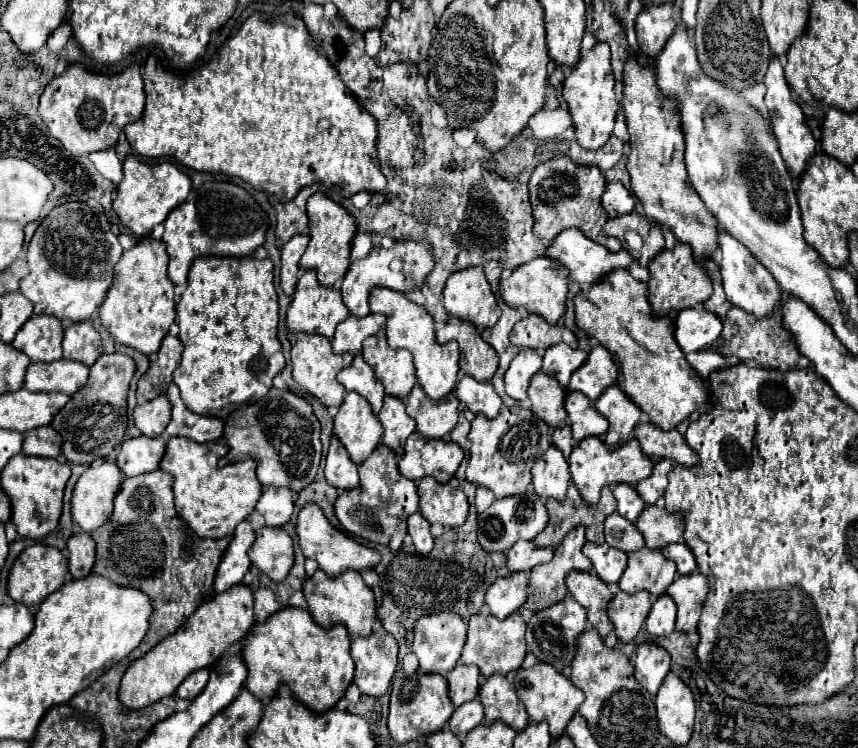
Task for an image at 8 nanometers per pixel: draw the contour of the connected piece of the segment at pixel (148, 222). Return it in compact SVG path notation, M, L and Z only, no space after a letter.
M126 155L124 159L124 177L116 185L116 199L112 201L112 209L116 211L118 219L124 227L128 227L136 237L144 237L152 231L154 225L162 223L168 213L182 205L192 189L192 183L186 173L182 173L172 163L156 163L146 165L138 161L134 155Z

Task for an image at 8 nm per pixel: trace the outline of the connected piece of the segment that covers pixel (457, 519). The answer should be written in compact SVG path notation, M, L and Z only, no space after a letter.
M424 477L418 481L420 513L430 523L440 523L444 527L460 527L468 517L468 499L462 489L454 489L448 483L438 483L436 479Z

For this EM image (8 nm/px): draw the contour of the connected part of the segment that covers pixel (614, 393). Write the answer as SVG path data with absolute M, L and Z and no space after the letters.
M614 385L608 387L596 401L596 409L610 421L608 433L604 437L604 443L610 449L622 447L622 443L628 441L632 429L640 423L640 409L634 405L630 397L624 395L624 391Z

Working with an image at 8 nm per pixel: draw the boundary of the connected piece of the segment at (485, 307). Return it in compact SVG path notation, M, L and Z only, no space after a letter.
M482 267L456 271L444 287L444 307L448 315L466 319L478 329L492 327L500 319L500 307Z

